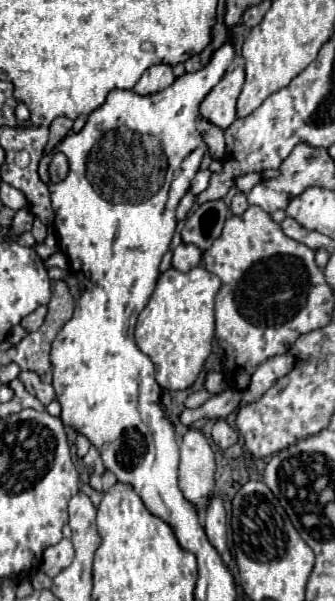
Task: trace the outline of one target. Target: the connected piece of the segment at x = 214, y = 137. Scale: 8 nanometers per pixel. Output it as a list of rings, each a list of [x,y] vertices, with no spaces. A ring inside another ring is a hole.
[[[211,125],[205,135],[203,135],[203,141],[211,153],[213,159],[223,159],[225,155],[225,137],[223,137],[223,129],[219,129],[217,125]]]

